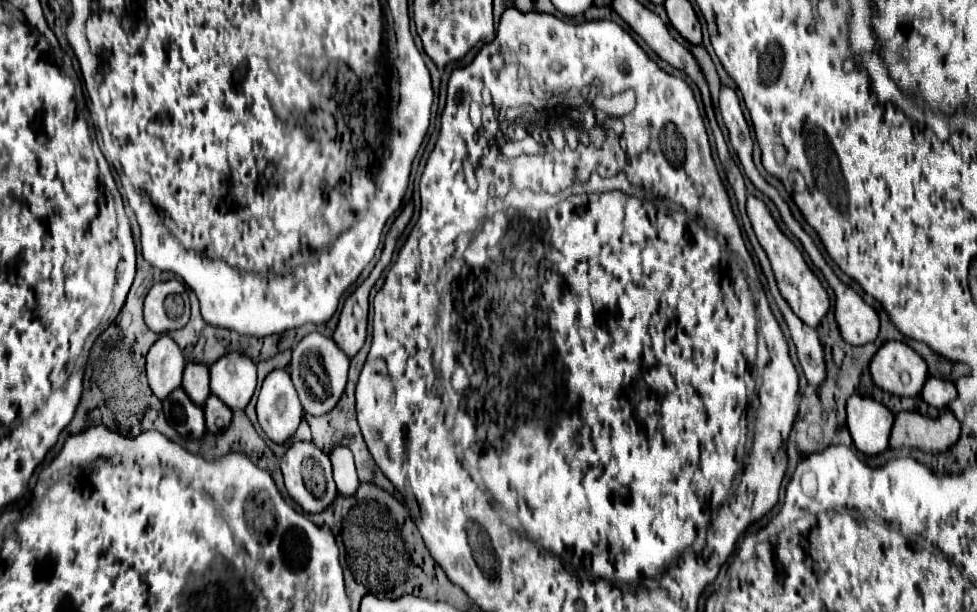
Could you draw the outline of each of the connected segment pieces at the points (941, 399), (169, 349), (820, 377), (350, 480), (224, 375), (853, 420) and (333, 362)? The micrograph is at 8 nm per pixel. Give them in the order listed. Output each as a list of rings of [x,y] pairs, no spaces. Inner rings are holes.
[[[930,378],[924,388],[922,388],[922,400],[928,402],[934,408],[946,408],[950,402],[954,402],[958,398],[958,390],[954,382],[948,380],[940,380],[940,378]]]
[[[166,334],[160,336],[146,356],[148,384],[160,400],[168,398],[176,388],[182,386],[184,366],[186,366],[186,360],[178,344]]]
[[[748,230],[748,238],[758,254],[758,260],[760,260],[760,266],[766,274],[766,280],[770,282],[770,292],[778,304],[778,308],[782,310],[786,322],[788,322],[788,328],[790,328],[790,334],[792,334],[792,340],[796,344],[796,350],[798,350],[798,358],[800,358],[800,364],[804,368],[804,374],[808,378],[808,384],[810,386],[820,386],[824,380],[826,380],[826,360],[824,360],[824,348],[822,348],[822,342],[820,342],[820,336],[816,332],[816,328],[804,324],[790,308],[790,304],[784,300],[784,296],[780,294],[778,286],[776,286],[776,278],[772,274],[772,268],[770,268],[770,260],[764,252],[764,248],[758,244],[758,238],[754,234],[754,230]]]
[[[334,450],[334,452],[330,452],[330,460],[332,460],[332,470],[334,470],[334,480],[336,480],[338,492],[342,496],[354,496],[360,486],[360,480],[356,474],[352,452]]]
[[[230,352],[210,366],[210,390],[230,410],[244,410],[256,388],[256,364]]]
[[[854,394],[846,404],[846,412],[852,440],[860,452],[872,456],[888,448],[894,414],[884,404]]]
[[[312,332],[298,342],[298,346],[292,352],[290,376],[292,376],[294,388],[300,396],[304,412],[308,412],[312,416],[322,416],[322,414],[328,414],[338,404],[338,400],[344,392],[344,386],[346,386],[348,364],[350,364],[350,358],[336,346],[336,342],[332,338]]]

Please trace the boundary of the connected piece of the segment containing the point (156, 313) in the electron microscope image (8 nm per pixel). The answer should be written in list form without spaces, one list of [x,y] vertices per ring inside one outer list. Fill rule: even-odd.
[[[156,282],[144,300],[144,322],[156,334],[184,328],[190,320],[188,304],[186,286],[182,282]]]

